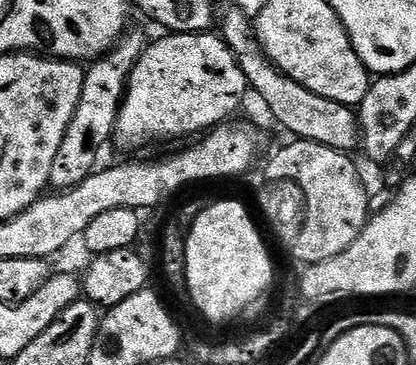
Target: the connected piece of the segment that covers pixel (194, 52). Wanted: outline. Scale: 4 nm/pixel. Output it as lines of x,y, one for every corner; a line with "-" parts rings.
168,33
163,37
165,39
160,39
157,43
149,42
145,46
144,53
128,82
128,91
124,94
124,103
120,106
116,122
114,143
117,148
125,147
128,151
136,151
139,147
148,147
151,143
162,142
163,139
184,139
187,135
199,136
201,133
207,133
227,124
233,118
231,115
239,109
244,94
249,94
246,73
242,73
234,53
219,34

